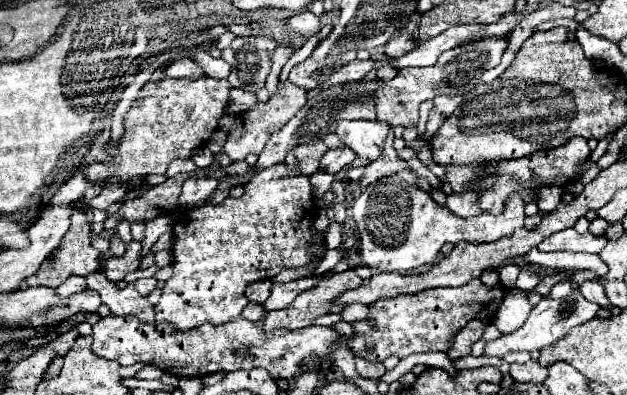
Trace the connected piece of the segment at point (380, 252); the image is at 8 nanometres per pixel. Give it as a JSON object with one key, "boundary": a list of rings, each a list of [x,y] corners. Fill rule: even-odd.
{"boundary":[[[387,177],[377,183],[371,183],[363,189],[363,193],[355,199],[351,213],[357,223],[359,243],[361,243],[361,259],[365,265],[377,271],[395,271],[395,273],[411,273],[421,265],[433,263],[439,257],[439,251],[445,243],[489,243],[509,237],[515,229],[523,227],[523,207],[525,203],[517,193],[509,197],[511,201],[501,215],[481,213],[473,219],[461,219],[449,213],[447,207],[439,207],[429,193],[421,191],[415,185],[409,185],[401,177]]]}

